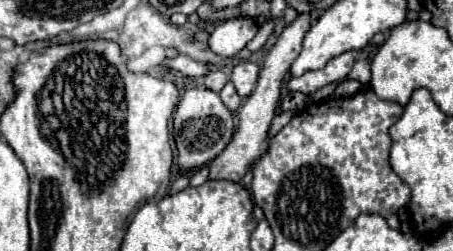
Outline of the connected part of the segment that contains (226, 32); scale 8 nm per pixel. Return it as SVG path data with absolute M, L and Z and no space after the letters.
M237 16L229 18L227 22L219 22L209 34L209 48L219 56L233 58L253 40L257 28L257 22L247 16Z

